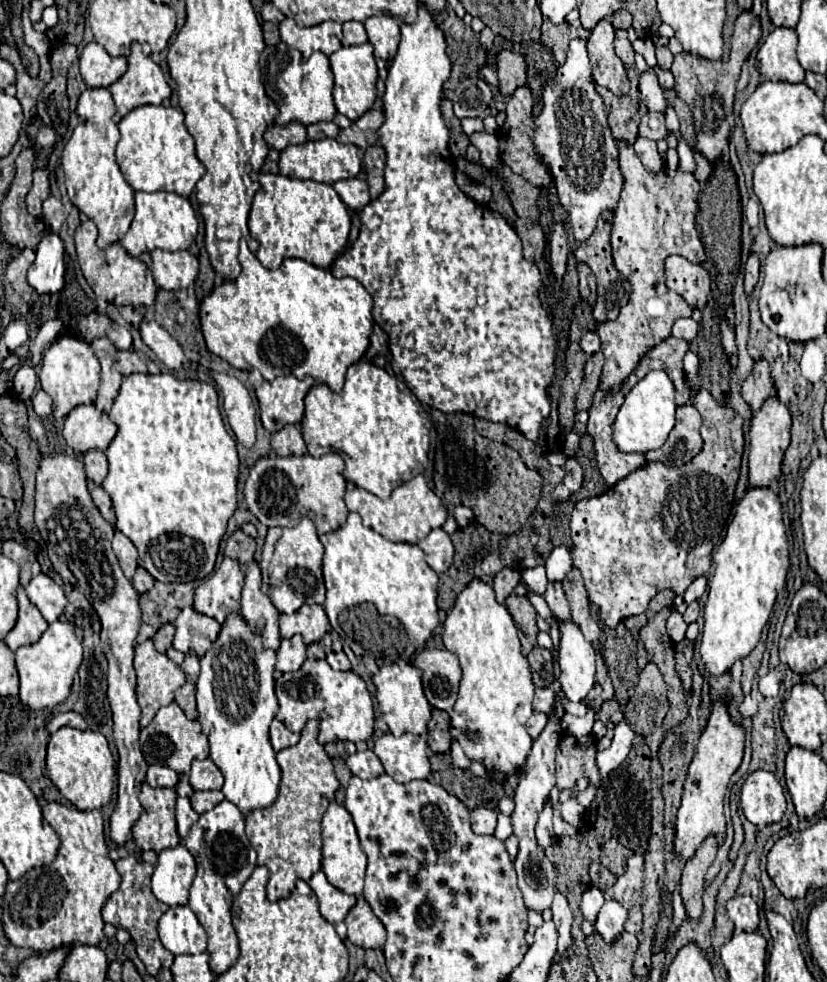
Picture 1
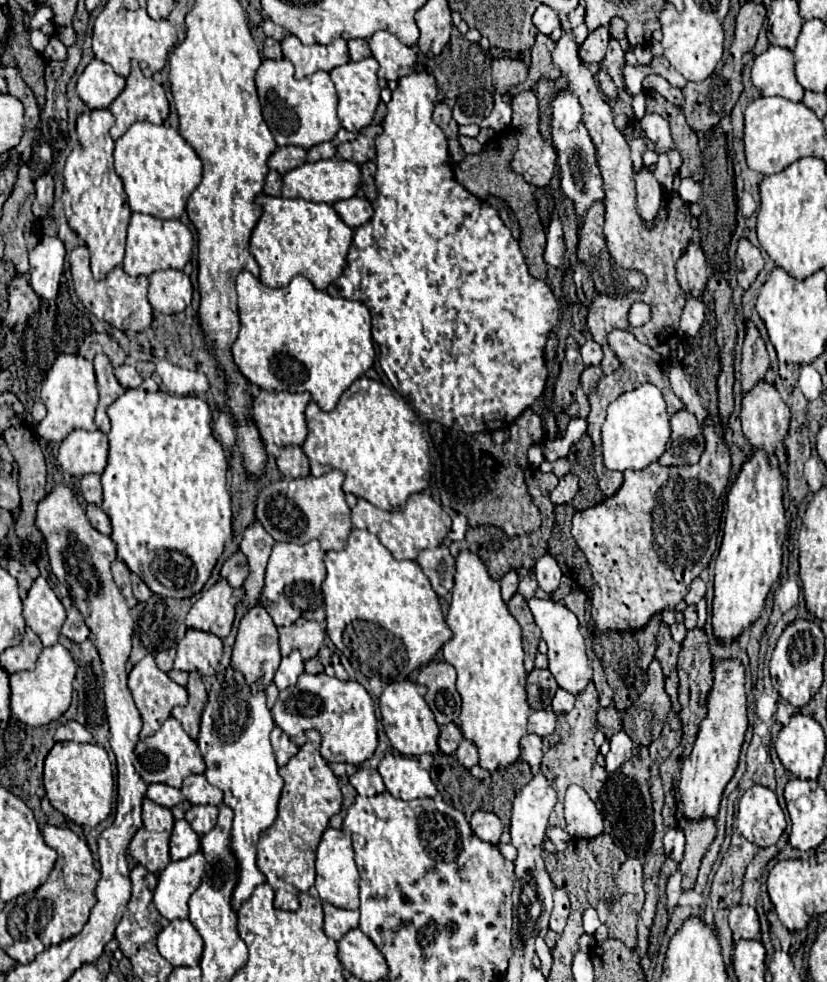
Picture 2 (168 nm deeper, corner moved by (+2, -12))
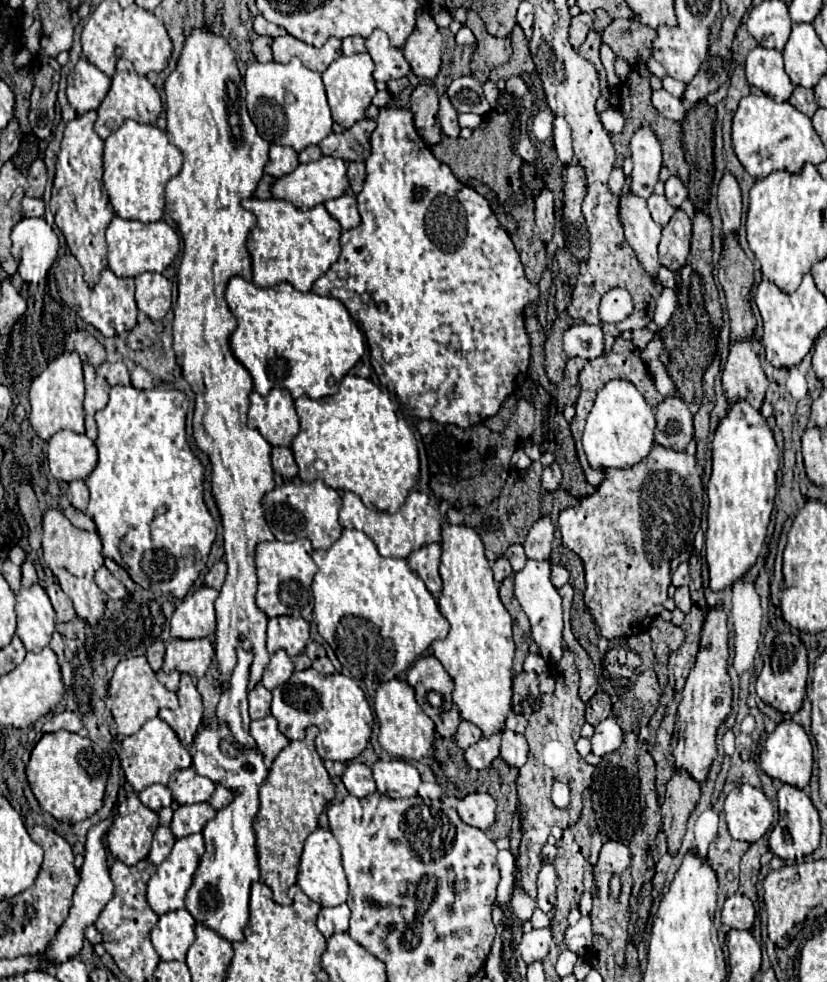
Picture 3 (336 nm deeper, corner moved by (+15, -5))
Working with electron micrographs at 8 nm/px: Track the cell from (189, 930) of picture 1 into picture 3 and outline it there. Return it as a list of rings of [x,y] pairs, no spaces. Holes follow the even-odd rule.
[[[186,909],[160,915],[150,939],[162,961],[184,961],[194,941],[194,917]]]

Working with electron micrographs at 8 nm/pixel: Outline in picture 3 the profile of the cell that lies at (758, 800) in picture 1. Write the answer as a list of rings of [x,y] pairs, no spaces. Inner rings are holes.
[[[738,785],[726,797],[724,815],[734,839],[754,843],[772,825],[772,803],[762,789]]]

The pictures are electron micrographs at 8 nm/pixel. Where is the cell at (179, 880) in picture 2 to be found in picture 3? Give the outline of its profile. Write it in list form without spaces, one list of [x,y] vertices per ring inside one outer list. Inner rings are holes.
[[[188,835],[176,841],[172,853],[156,867],[156,873],[148,881],[148,905],[154,913],[164,915],[176,909],[184,909],[184,897],[192,885],[192,875],[200,863],[200,857],[204,855],[204,839],[202,835]]]

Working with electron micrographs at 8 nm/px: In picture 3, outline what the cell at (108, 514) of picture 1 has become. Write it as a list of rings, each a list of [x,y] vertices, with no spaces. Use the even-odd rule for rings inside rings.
[[[72,505],[64,509],[64,515],[70,519],[70,523],[72,523],[72,525],[76,525],[76,527],[80,527],[80,529],[86,529],[86,531],[96,531],[94,521],[92,521],[86,513],[82,513],[82,511],[74,509]]]

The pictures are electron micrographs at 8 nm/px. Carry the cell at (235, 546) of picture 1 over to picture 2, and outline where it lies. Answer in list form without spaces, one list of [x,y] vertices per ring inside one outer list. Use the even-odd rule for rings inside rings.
[[[235,552],[229,560],[225,560],[223,568],[221,568],[221,576],[229,582],[229,586],[233,590],[241,590],[245,578],[247,578],[249,566],[247,566],[247,558],[241,552]]]

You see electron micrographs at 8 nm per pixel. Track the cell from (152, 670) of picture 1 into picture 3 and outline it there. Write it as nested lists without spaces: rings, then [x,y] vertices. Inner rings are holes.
[[[126,657],[122,659],[116,669],[114,675],[110,679],[110,687],[108,687],[108,701],[110,701],[110,709],[116,721],[116,735],[118,739],[124,739],[128,735],[134,735],[148,719],[156,717],[158,711],[162,707],[168,709],[176,709],[178,705],[178,697],[174,691],[168,691],[154,675],[152,667],[148,665],[146,657]]]

